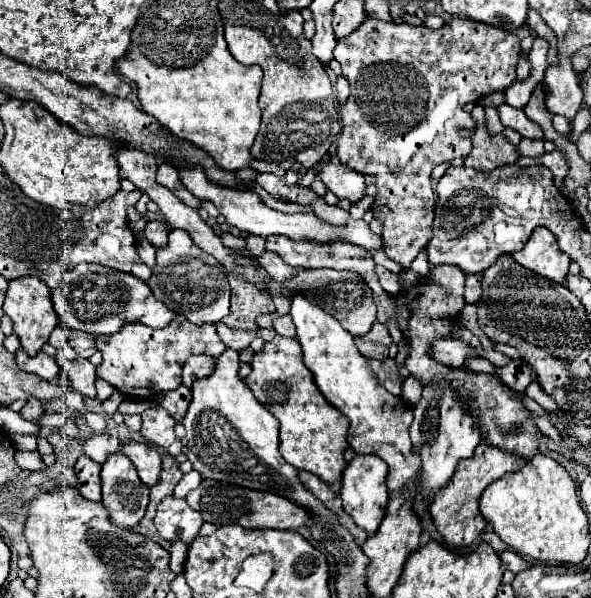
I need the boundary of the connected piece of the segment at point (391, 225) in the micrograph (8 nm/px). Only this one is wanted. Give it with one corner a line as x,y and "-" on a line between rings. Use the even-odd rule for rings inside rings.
367,19
365,23
361,23
361,27
357,27
357,31
353,31
353,35
347,35
345,39
341,39
335,47
335,59
341,63
343,67
343,77
349,81
351,85
351,95
347,99
345,105
341,105
341,121
343,121
343,131
341,137
337,141
337,157
341,159
343,165
351,167
353,171
361,173
361,175
373,175
377,179
377,195
373,201
373,211
375,211
375,219
379,219
383,223
383,251
387,253
389,259
397,261
401,267
409,269
411,261
419,255
419,251
427,245
427,241
431,239
433,231
433,217
435,217
435,191
431,185
431,171
435,165
445,163
445,161
453,161
455,157
467,157
471,151
471,139
469,137
461,137
459,131
461,129
469,129
473,131
473,119
469,113
463,111
461,99
481,99
487,95
487,91
499,91
509,87
515,81
515,69
517,69
517,61
519,61
519,51
521,51
521,41
519,37
515,37
509,31
479,23
479,21
471,21
471,19
453,19
449,23
445,23
441,29
433,31
427,27
411,27
405,23
389,23
389,21
377,21
377,19

